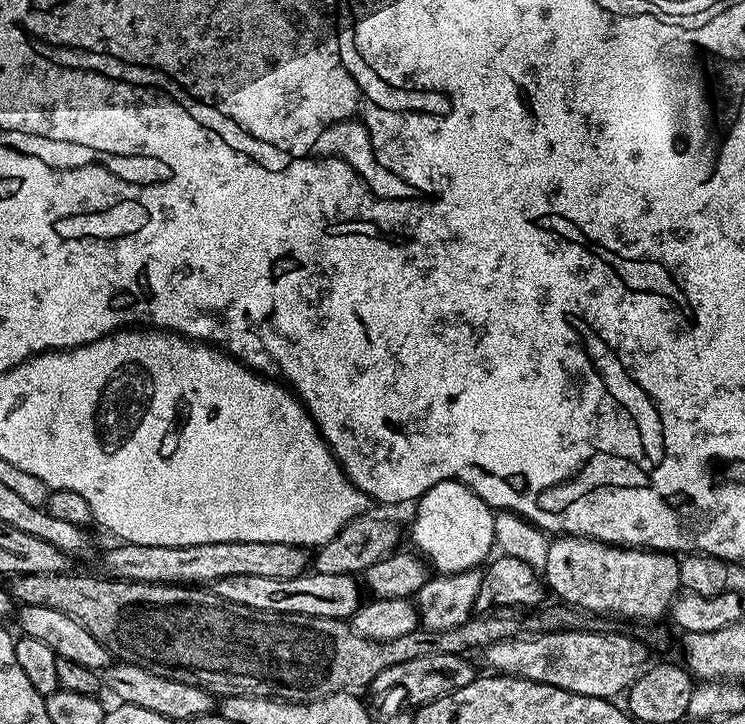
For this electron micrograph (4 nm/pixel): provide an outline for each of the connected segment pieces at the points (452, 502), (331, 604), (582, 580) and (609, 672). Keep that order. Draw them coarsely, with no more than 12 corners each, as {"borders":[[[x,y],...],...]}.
{"borders":[[[439,480],[412,520],[437,573],[493,555],[496,512],[462,482]],[[237,574],[217,596],[251,609],[351,619],[362,603],[350,575],[278,579]],[[561,535],[542,576],[597,618],[660,622],[682,588],[671,552]],[[537,632],[483,649],[485,669],[616,698],[649,649],[620,632]]]}

